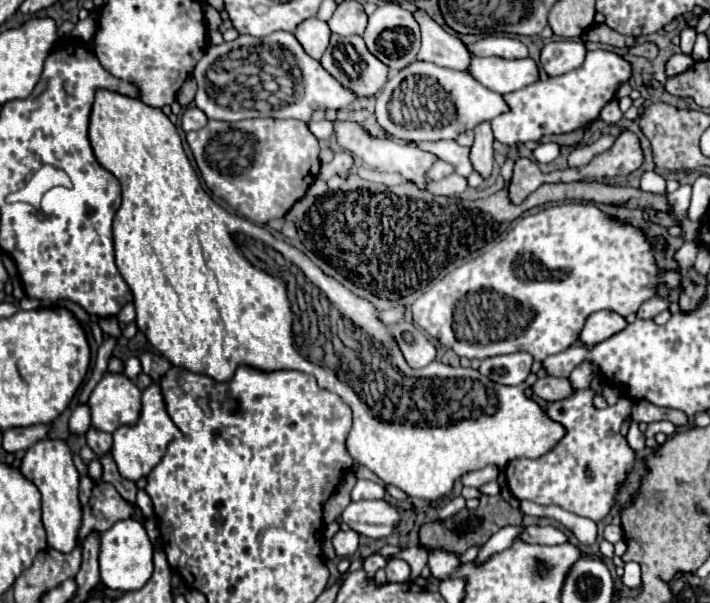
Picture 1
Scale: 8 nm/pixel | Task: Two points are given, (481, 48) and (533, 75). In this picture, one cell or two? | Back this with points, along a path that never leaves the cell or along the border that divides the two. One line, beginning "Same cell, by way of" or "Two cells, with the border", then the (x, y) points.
Two cells, with the border (472, 56), (482, 58), (495, 56), (502, 57), (503, 59), (508, 60), (522, 59), (528, 56)

